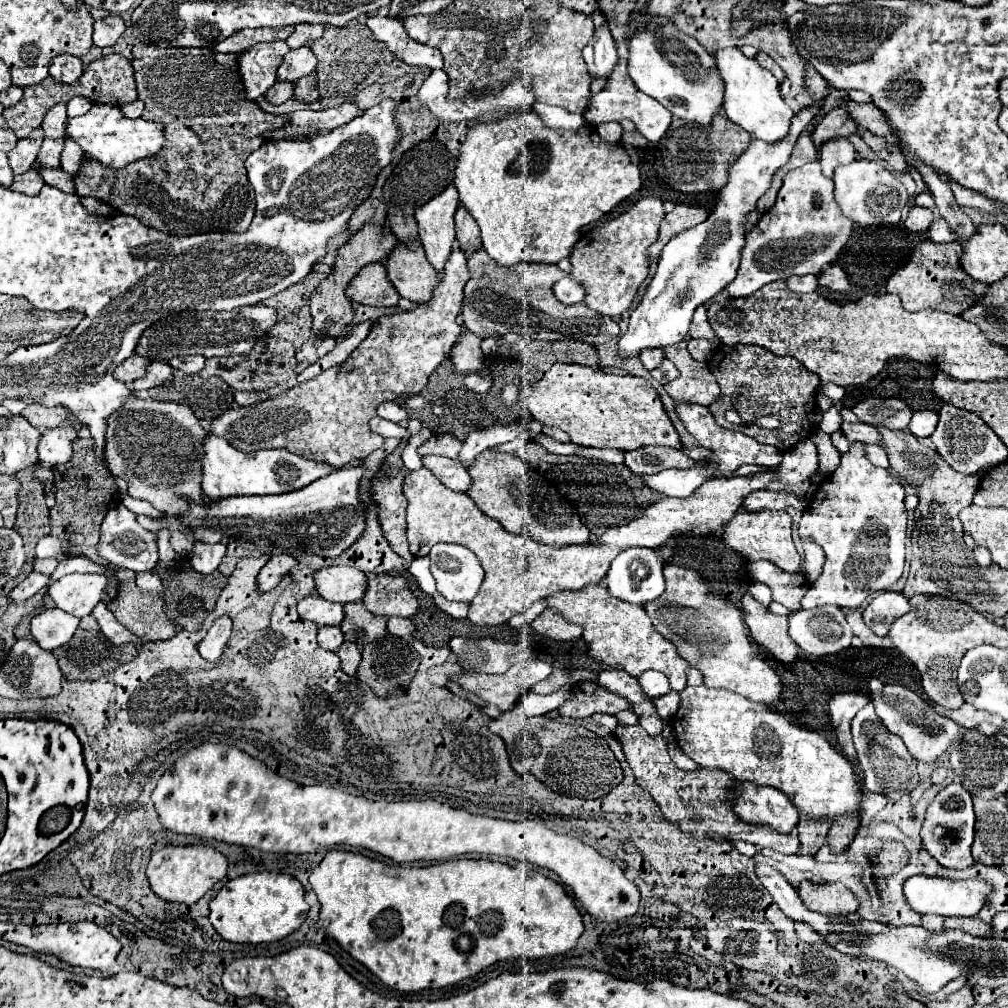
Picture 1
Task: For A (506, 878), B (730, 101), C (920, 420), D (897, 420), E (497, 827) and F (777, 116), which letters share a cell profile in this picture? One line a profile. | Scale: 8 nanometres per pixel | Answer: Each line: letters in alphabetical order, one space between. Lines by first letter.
A
B F
C
D
E

